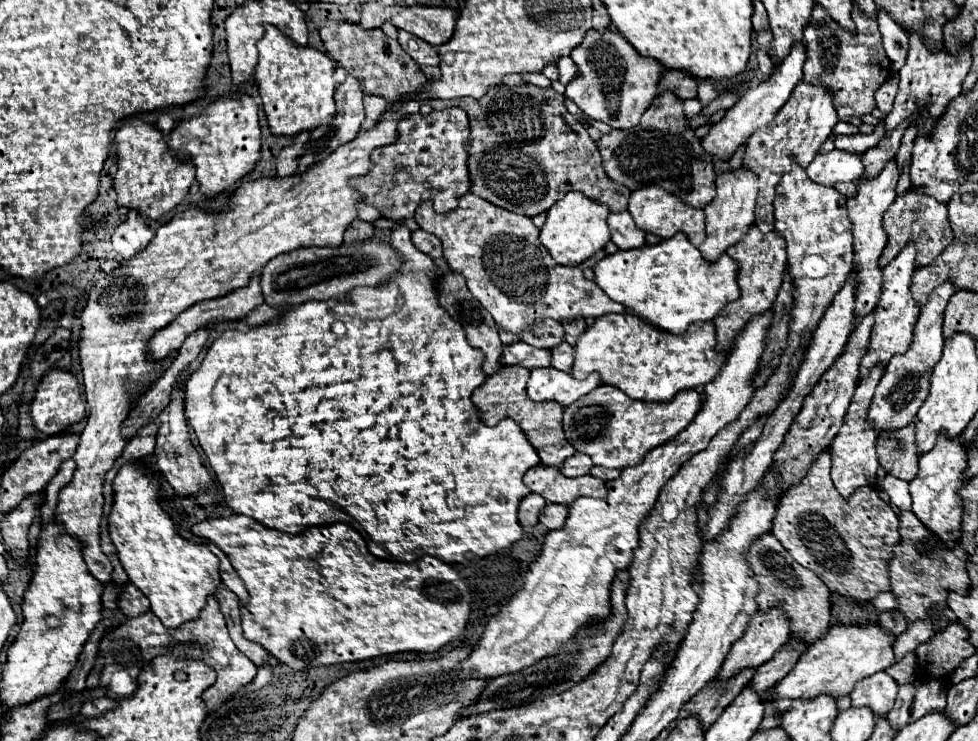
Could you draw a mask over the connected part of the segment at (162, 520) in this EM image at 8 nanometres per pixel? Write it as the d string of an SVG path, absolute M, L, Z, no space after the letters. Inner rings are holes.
M126 464L120 472L118 472L118 476L114 478L114 506L112 506L112 512L110 512L110 536L112 536L112 542L114 542L114 546L118 548L118 558L120 558L120 562L122 562L122 566L124 566L124 570L126 570L126 574L128 574L128 578L130 578L130 582L150 600L150 604L152 604L152 612L160 618L160 622L162 624L166 624L166 628L178 628L180 624L184 624L184 622L190 622L190 620L196 620L198 618L198 614L200 614L200 610L206 606L206 600L208 600L208 596L212 596L214 594L214 590L222 584L222 578L220 578L220 560L210 552L210 548L208 546L196 546L196 544L190 544L190 542L186 542L182 536L178 536L178 532L176 532L176 526L172 524L172 520L168 518L168 514L158 506L158 480L156 478L152 478L152 476L148 476L148 470L146 468L138 468L136 464Z

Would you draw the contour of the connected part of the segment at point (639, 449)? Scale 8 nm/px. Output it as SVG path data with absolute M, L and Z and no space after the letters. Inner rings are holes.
M598 386L578 402L564 408L566 440L582 454L590 456L596 466L628 468L644 460L644 456L662 442L680 434L700 410L700 394L696 390L682 390L674 402L638 402L628 398L614 386Z

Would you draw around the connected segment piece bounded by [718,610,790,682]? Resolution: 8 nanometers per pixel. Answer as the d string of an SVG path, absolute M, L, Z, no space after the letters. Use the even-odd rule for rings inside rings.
M770 610L770 612L762 612L762 614L758 612L758 614L754 614L754 618L750 618L750 622L746 626L744 636L738 642L734 642L734 646L732 646L726 662L722 664L718 680L726 682L726 680L734 678L736 674L740 674L746 668L758 668L758 666L762 666L764 662L768 662L770 658L774 658L774 654L778 652L778 648L784 646L788 642L788 638L790 638L790 626L788 626L786 618L782 616L782 610Z

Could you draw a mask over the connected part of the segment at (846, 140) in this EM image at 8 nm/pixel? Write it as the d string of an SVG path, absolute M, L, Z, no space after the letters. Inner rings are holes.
M880 120L880 124L870 136L864 136L864 134L838 136L834 144L838 150L850 150L854 154L864 154L866 150L870 150L870 146L878 146L878 138L882 138L882 134L884 134L884 120Z

